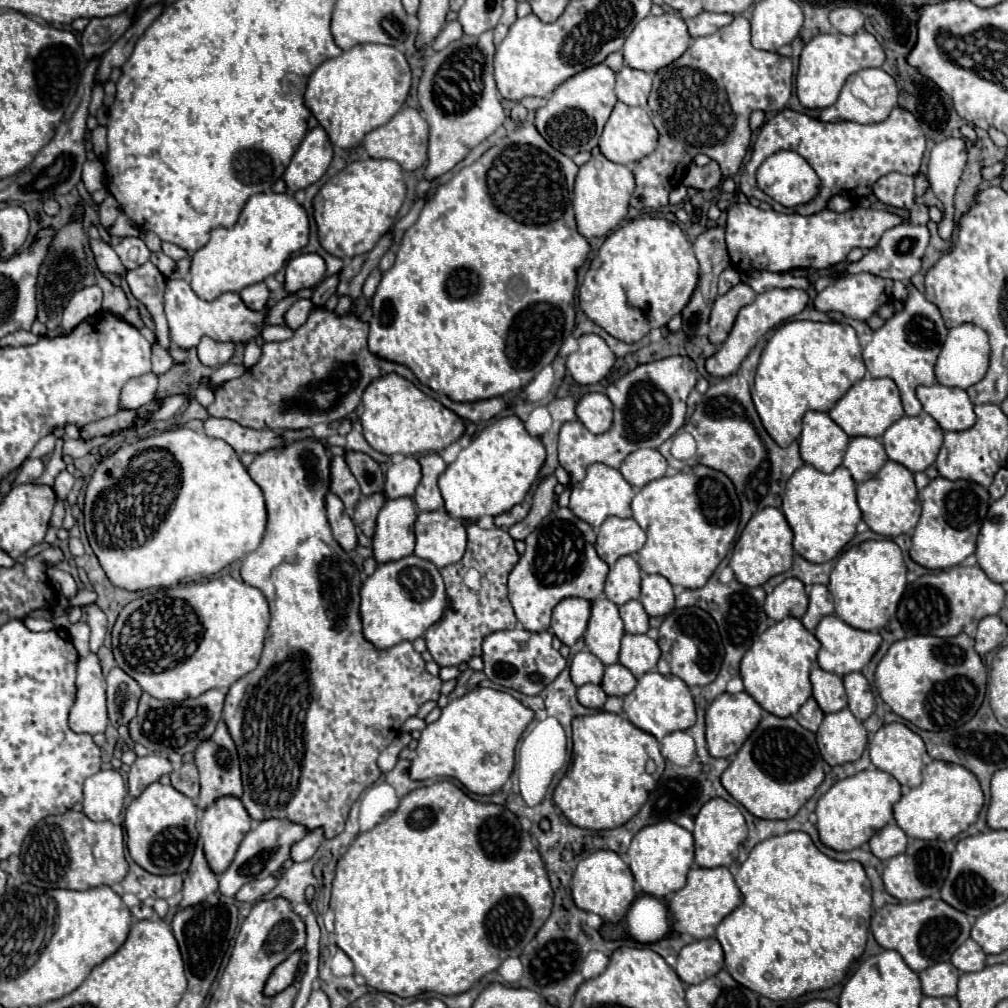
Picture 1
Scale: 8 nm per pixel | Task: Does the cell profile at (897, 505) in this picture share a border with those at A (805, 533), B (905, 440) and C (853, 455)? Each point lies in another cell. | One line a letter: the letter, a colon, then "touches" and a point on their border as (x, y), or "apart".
A: touches (858, 503)
B: touches (902, 464)
C: touches (872, 476)

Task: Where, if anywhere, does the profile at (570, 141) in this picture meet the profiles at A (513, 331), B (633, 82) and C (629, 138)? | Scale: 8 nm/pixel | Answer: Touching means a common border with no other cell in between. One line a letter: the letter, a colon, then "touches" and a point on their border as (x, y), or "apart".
A: touches (548, 142)
B: touches (614, 87)
C: touches (604, 125)

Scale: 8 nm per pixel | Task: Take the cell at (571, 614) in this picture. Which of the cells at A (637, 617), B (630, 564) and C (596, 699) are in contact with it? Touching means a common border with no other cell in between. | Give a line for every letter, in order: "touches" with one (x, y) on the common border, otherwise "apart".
A: apart
B: apart
C: apart

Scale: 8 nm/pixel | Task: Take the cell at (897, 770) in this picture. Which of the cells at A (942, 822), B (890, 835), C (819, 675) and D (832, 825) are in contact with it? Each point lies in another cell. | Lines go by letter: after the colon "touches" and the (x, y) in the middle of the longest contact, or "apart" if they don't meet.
A: touches (913, 787)
B: apart
C: apart
D: touches (890, 774)

